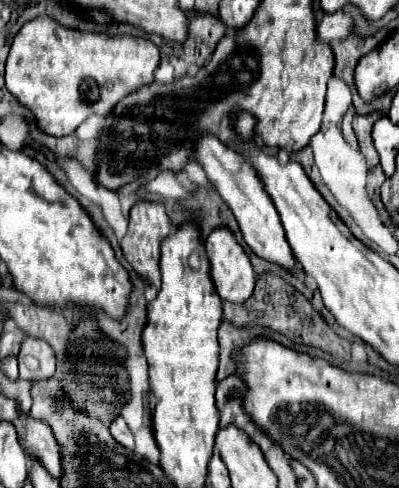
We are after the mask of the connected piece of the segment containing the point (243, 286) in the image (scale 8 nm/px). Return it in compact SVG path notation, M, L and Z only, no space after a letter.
M215 228L205 240L205 252L209 256L209 266L211 266L209 274L211 274L211 280L215 284L217 294L221 296L221 300L227 300L231 304L243 304L253 294L255 274L253 274L249 256L237 244L233 232L229 228Z

